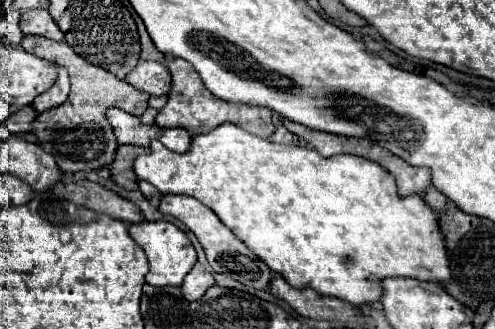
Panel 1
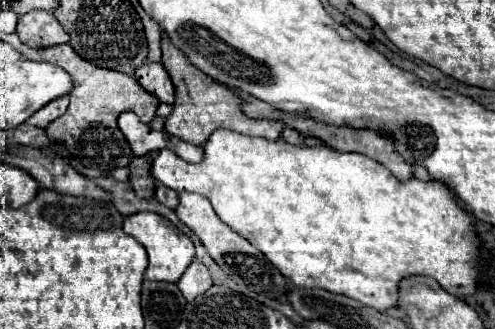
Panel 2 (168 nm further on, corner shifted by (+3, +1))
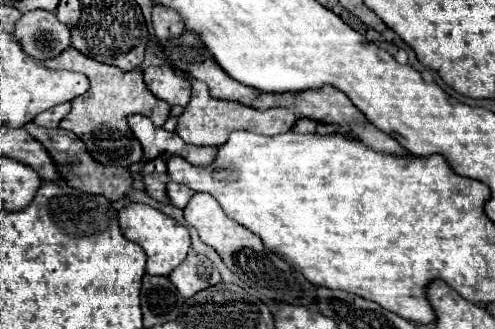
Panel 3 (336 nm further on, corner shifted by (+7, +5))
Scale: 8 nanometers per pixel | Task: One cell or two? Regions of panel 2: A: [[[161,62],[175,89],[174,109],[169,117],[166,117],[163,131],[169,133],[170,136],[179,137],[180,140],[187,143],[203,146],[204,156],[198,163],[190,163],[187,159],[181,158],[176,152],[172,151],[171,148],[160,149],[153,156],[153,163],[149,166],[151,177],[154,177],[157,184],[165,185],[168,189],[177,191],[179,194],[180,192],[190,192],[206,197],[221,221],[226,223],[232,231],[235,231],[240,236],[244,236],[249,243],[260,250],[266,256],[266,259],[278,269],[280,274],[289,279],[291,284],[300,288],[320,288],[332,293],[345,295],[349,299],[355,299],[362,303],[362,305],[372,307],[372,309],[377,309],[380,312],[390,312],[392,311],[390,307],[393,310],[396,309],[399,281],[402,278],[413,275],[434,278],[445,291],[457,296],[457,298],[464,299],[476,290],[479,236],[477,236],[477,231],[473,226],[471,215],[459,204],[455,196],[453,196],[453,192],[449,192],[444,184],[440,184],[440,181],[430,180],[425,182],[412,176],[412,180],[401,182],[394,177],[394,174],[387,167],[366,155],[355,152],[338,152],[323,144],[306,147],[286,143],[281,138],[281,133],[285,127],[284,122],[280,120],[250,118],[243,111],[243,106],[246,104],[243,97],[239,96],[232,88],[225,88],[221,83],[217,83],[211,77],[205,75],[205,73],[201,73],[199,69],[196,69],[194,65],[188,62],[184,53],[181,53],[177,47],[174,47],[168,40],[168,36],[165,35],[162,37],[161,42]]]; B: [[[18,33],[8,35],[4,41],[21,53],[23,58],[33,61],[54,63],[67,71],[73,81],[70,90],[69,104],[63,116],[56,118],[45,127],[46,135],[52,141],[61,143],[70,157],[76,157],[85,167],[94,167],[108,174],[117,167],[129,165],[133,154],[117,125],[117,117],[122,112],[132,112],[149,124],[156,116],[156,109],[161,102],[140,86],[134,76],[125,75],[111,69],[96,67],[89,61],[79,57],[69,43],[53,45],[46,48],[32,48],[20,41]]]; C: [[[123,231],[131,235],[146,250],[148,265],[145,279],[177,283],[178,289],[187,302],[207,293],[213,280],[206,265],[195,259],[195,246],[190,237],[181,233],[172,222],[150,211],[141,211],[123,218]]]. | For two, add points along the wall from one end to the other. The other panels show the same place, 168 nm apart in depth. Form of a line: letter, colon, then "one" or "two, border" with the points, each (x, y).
A: two, border (280, 138), (268, 140), (219, 127), (202, 143), (203, 145)
B: one
C: two, border (194, 257), (184, 270), (177, 282)

